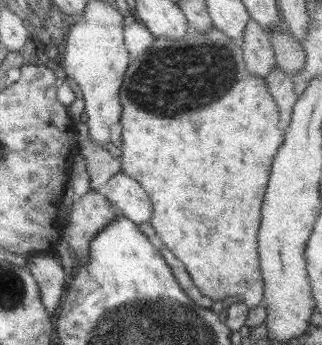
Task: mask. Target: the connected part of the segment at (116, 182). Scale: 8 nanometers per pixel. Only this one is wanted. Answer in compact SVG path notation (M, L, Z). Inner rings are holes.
M119 171L107 183L112 192L106 193L106 197L120 209L122 215L138 225L150 221L153 212L151 199L135 179Z

